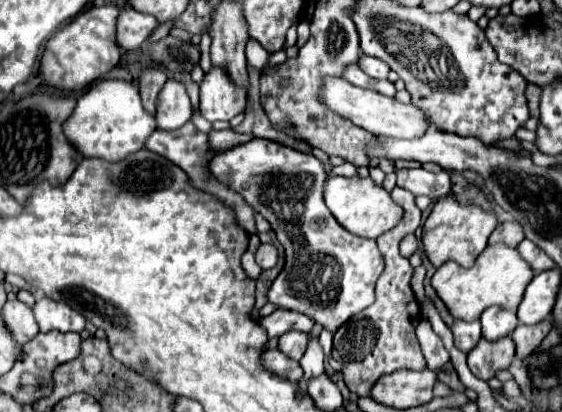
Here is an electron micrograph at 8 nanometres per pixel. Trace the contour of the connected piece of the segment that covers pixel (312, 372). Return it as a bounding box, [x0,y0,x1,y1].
[299,337,323,393]

